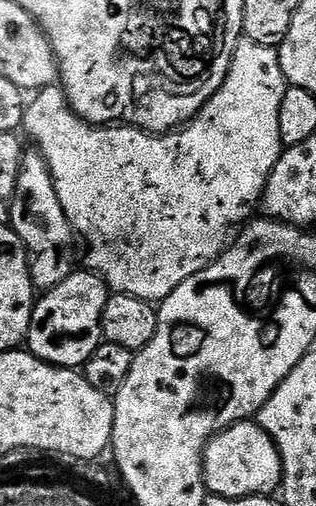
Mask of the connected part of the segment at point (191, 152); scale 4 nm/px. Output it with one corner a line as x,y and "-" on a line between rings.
241,37
240,43
236,45
236,51
232,57
232,66
228,70
222,88
218,88
215,96
198,111
191,122
175,132
154,134
146,130
137,130
135,126
127,124
94,126
91,122
82,120
76,113
68,109
68,98
59,85
53,84
45,90
35,91
33,98
36,99
33,102
31,99
30,102
30,121
27,123
26,130
32,133
32,138
36,141
33,142
35,149
39,150
50,168
50,176
54,180
54,192
58,192
62,212
66,212
66,216
77,235
83,241
84,238
88,241
87,269
101,276
107,282
109,291
159,304
163,302
166,296
170,296
170,292
174,292
174,288
178,288
178,284
190,280
190,276
202,272
209,264
220,259
220,255
228,249
233,241
234,231
243,227
255,215
252,213
257,213
260,200
264,197
264,189
278,164
280,155
286,149
282,136
278,132
278,112
282,109
282,96
285,89
286,83
280,67
279,49
274,46
254,44
254,40

